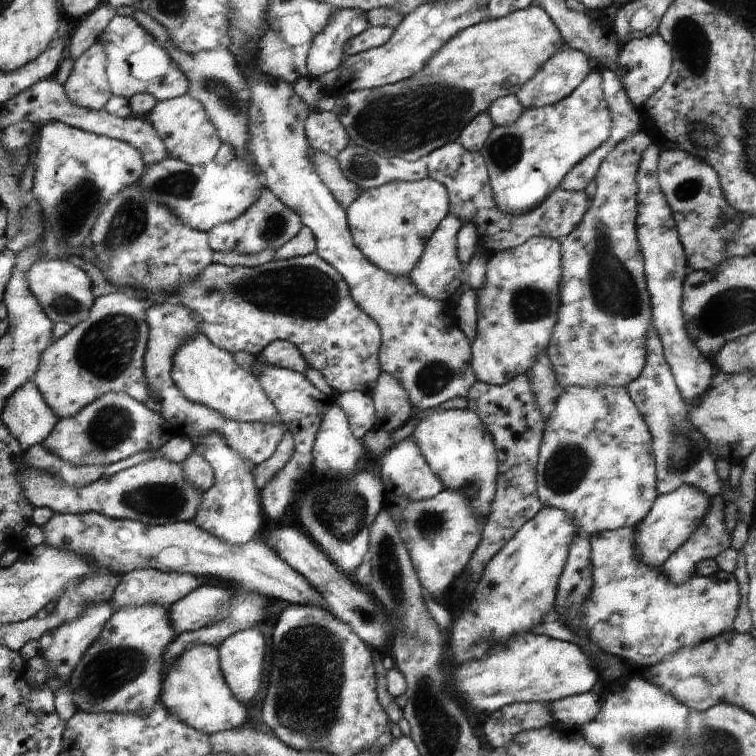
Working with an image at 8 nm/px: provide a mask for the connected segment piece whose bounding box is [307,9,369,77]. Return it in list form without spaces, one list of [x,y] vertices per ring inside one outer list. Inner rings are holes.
[[[336,9],[327,27],[313,36],[307,56],[312,77],[336,70],[346,58],[346,44],[369,27],[367,12],[356,9]]]

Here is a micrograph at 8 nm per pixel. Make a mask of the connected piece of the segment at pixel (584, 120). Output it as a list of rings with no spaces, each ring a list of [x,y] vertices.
[[[591,71],[583,83],[559,103],[540,108],[525,108],[523,116],[516,123],[495,127],[486,146],[479,153],[486,158],[496,204],[504,212],[512,212],[512,214],[526,214],[536,209],[556,188],[561,186],[563,179],[583,159],[608,140],[611,135],[611,122],[608,103],[602,90],[601,73]]]

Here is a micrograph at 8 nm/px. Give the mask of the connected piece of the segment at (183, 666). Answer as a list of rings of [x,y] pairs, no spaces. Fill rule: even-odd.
[[[198,644],[188,648],[162,682],[160,702],[184,724],[213,735],[218,730],[232,730],[246,720],[246,710],[231,691],[219,664],[219,650],[212,645]]]

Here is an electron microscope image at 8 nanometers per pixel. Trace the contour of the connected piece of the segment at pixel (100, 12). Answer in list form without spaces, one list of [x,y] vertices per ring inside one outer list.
[[[105,2],[100,5],[100,8],[96,8],[95,11],[81,20],[81,24],[69,41],[68,50],[72,60],[80,58],[86,50],[98,42],[99,36],[104,32],[114,15],[116,15],[116,9]]]

